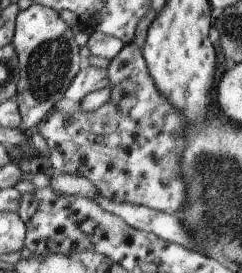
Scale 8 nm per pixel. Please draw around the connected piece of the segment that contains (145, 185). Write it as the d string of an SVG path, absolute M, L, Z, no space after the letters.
M123 44L122 49L109 61L106 72L111 94L109 100L103 106L100 106L97 110L91 112L79 109L76 110L76 112L72 112L72 114L63 114L62 112L54 110L52 114L48 113L36 128L38 128L37 132L40 136L46 141L46 146L48 147L48 160L50 161L50 165L52 165L54 173L65 173L86 178L86 181L89 181L91 186L94 186L94 189L98 194L112 201L121 201L122 203L131 203L132 205L143 205L148 209L163 211L164 213L176 213L185 201L185 187L179 178L178 169L179 155L183 148L183 126L185 125L185 121L163 97L158 95L140 54L141 50L136 48L134 44Z

